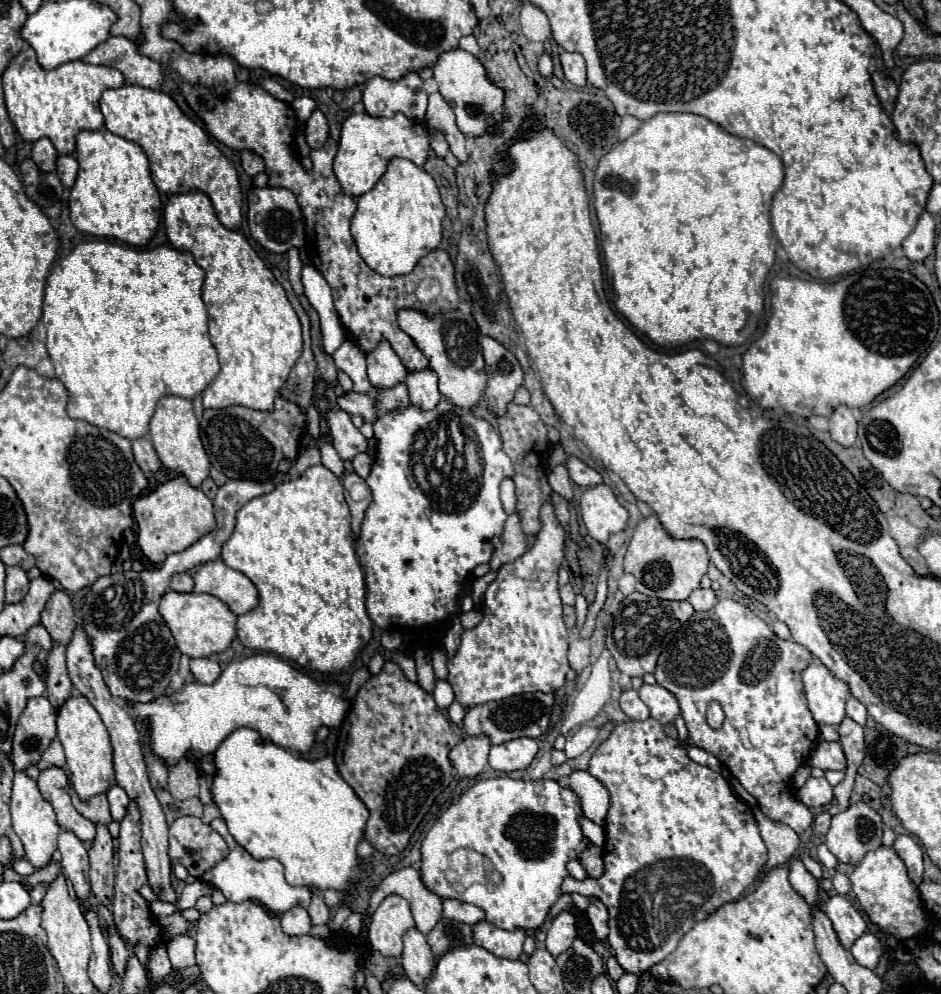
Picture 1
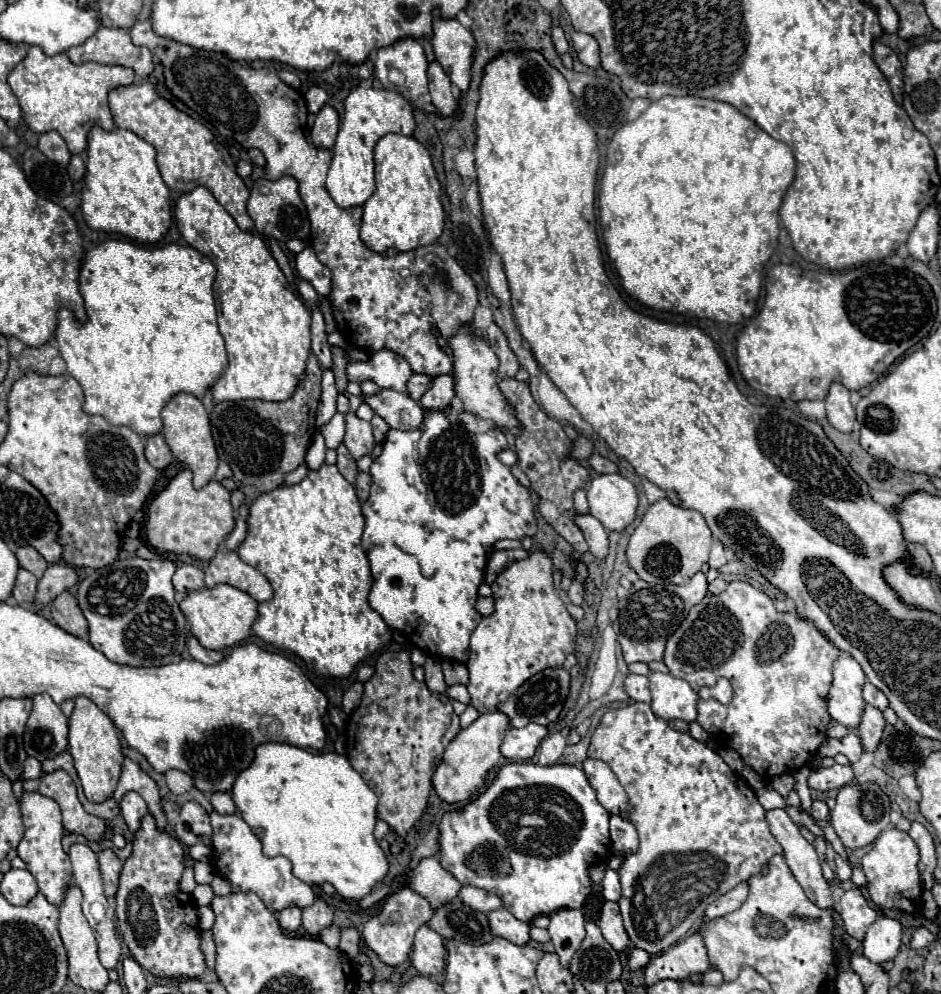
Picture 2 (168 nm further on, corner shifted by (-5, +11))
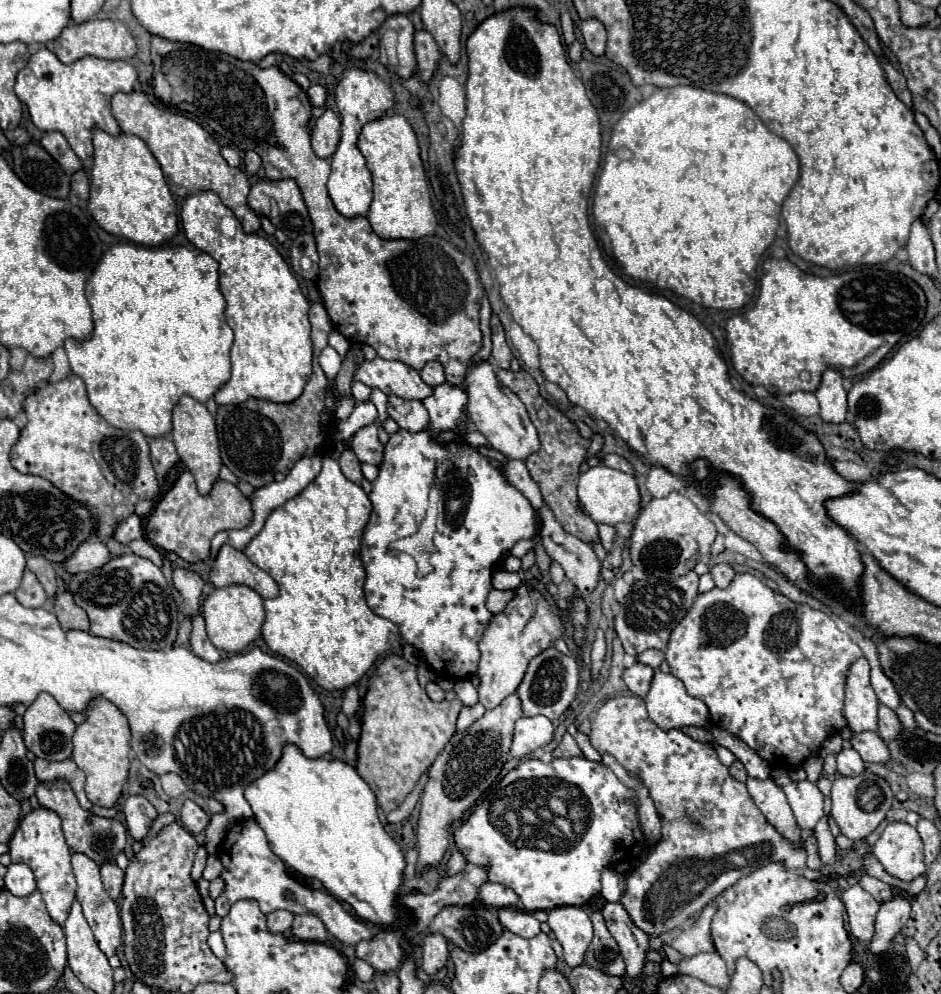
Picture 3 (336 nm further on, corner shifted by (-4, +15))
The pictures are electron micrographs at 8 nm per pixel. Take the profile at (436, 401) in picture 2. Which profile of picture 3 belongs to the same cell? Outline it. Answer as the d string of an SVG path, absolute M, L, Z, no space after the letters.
M441 384L433 388L433 394L423 400L429 418L431 418L431 428L435 430L461 430L467 424L467 394L449 384Z

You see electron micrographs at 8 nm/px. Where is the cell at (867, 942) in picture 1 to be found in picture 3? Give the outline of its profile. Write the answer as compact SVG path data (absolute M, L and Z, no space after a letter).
M893 896L889 902L881 904L877 922L875 922L875 938L869 944L869 950L879 954L885 952L895 934L901 932L911 914L911 902L905 896Z

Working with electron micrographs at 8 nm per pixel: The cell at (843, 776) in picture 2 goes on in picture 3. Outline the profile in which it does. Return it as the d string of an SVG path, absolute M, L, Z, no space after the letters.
M841 750L837 754L837 770L841 776L859 776L861 772L865 772L865 762L861 760L857 750Z

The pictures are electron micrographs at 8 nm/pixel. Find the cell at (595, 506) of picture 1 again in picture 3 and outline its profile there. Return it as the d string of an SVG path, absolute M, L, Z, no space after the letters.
M599 464L595 468L589 468L585 474L581 474L577 490L579 490L579 502L581 502L583 510L597 524L615 526L619 522L631 522L637 518L637 512L641 506L641 496L639 496L637 482L631 474L625 474L621 470Z

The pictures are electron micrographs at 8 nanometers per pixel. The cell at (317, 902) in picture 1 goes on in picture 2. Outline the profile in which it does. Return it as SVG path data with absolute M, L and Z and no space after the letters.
M318 898L310 908L302 910L302 926L312 936L318 936L318 932L330 926L332 920L334 920L334 910L322 898Z

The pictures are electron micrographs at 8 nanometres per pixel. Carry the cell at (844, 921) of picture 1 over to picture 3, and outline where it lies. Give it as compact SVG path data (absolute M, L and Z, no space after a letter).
M857 884L843 892L843 904L847 908L851 934L857 940L869 944L875 936L875 916L879 910L879 902Z

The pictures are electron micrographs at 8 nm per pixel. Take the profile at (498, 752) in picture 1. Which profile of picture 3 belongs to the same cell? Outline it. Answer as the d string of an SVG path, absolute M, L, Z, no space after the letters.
M533 716L533 718L517 720L511 756L523 758L525 754L531 754L533 750L549 744L553 740L553 734L555 734L553 722L545 716Z

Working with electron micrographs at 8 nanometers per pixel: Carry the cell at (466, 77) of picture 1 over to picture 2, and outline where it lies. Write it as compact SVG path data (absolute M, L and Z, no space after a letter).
M434 12L434 38L432 48L436 62L442 64L444 72L450 76L452 84L460 88L462 94L470 88L470 70L474 64L474 36L456 18L442 20Z

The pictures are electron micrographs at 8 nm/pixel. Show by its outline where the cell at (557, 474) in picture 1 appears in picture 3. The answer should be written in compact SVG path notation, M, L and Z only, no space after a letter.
M607 524L598 525L598 534L600 543L603 545L605 550L609 553L612 550L613 539L615 536L615 527Z

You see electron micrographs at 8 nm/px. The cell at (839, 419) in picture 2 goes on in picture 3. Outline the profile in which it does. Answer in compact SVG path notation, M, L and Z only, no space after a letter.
M827 368L823 372L819 388L815 390L815 396L817 396L819 406L821 406L819 416L825 422L839 424L839 422L845 420L845 414L847 414L847 392L845 392L841 382L843 382L841 374L837 370L833 370L833 368Z

